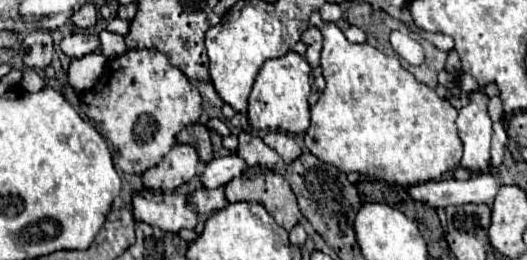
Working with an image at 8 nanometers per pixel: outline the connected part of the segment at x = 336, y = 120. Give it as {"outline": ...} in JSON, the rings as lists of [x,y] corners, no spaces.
{"outline":[[[325,22],[321,26],[321,34],[321,66],[327,86],[323,96],[311,108],[311,126],[305,132],[305,144],[313,156],[345,174],[359,172],[401,186],[417,186],[439,180],[443,174],[459,166],[463,144],[455,126],[457,110],[445,98],[439,98],[427,84],[417,82],[397,58],[385,56],[371,44],[351,44],[335,22]]]}

